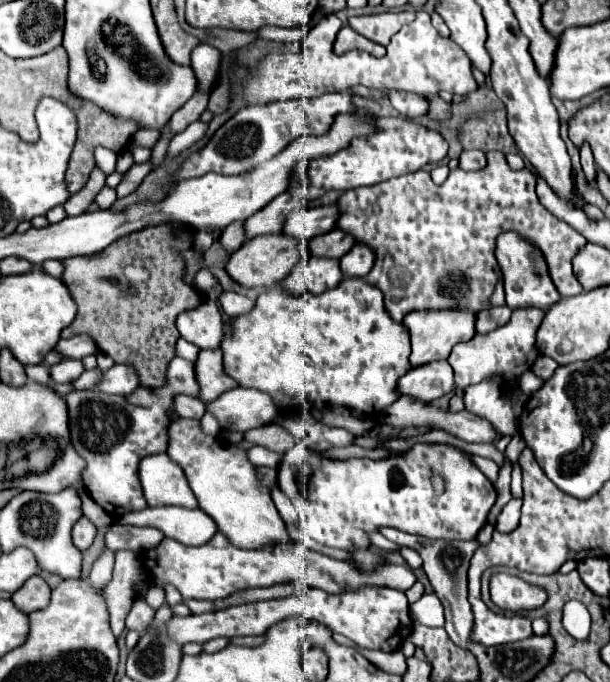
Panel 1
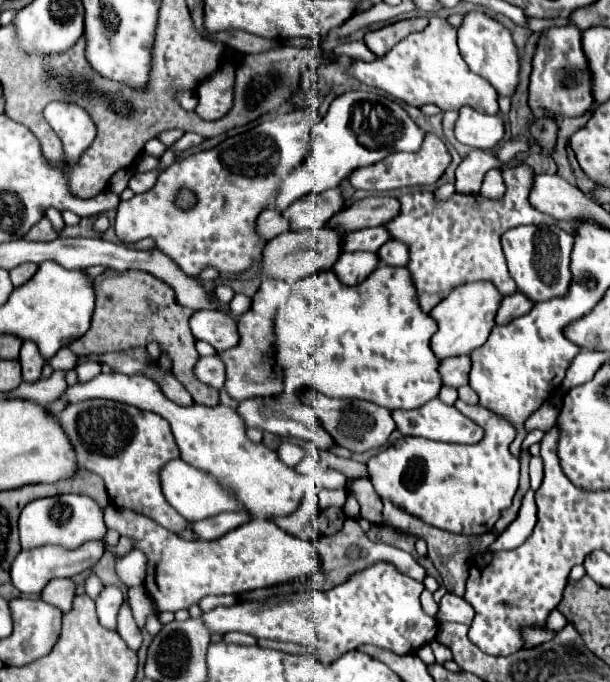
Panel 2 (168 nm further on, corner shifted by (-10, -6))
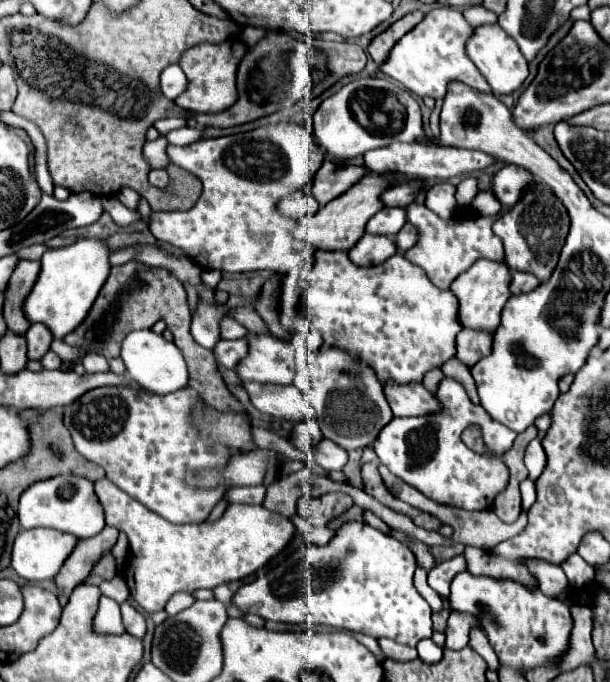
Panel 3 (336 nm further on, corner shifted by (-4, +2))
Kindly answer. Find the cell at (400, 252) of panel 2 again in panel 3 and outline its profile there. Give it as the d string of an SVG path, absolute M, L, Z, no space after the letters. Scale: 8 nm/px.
M406 222L404 228L402 228L402 232L398 232L398 236L396 236L398 250L400 250L400 252L406 252L406 250L410 250L416 242L418 242L418 228L416 228L414 224Z

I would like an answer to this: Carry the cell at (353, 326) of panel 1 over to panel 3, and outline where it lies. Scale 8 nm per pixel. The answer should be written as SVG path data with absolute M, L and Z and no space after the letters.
M318 250L308 288L304 290L302 314L320 332L322 342L362 356L362 360L376 370L380 382L398 380L400 384L422 380L428 370L438 368L452 358L456 354L456 336L464 328L458 320L458 298L450 290L436 288L422 268L406 262L400 254L394 254L376 266L356 266L348 258L348 252Z

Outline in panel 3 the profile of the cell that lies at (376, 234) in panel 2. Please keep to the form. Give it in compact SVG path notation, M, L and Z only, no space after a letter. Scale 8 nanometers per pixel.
M400 206L384 208L382 212L378 212L378 216L370 220L370 224L366 226L366 232L394 238L404 224L406 224L406 208L400 208Z

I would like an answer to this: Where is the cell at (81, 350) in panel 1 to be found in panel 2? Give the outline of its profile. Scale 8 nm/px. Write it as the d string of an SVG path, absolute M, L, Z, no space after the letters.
M70 348L58 350L58 354L48 362L54 370L72 370L78 364L78 356Z

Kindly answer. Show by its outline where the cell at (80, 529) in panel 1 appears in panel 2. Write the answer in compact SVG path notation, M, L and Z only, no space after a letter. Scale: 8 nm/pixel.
M92 540L82 544L80 548L68 552L56 546L42 546L42 548L34 548L34 550L22 550L16 560L12 562L12 584L22 592L22 594L40 594L42 588L54 580L54 578L70 578L74 574L80 574L88 568L92 568L100 556L104 554L104 542L102 540Z

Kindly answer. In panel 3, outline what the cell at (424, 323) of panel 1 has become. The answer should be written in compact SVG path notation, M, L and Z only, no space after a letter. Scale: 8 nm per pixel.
M478 260L476 264L472 264L466 272L462 272L456 280L454 286L450 286L450 290L454 294L458 294L458 302L460 302L460 320L464 328L486 328L486 330L496 330L500 324L500 316L502 316L502 308L506 304L506 300L512 296L510 292L510 268L506 264L506 260L494 262L494 260Z

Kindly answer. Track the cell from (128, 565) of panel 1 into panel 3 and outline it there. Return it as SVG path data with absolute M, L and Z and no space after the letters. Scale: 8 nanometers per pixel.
M122 604L120 608L122 608L122 620L124 620L124 626L126 626L126 632L142 638L146 634L146 620L144 620L142 612L138 612L130 604Z

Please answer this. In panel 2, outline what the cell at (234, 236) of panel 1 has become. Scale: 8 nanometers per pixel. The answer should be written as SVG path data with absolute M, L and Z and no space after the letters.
M264 210L258 218L256 218L256 232L260 238L270 240L278 234L282 234L284 230L288 230L288 222L282 218L280 212L272 212L272 210Z

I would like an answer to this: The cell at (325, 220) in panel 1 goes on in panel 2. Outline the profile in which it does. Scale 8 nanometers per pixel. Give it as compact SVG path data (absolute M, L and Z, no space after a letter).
M378 196L378 198L362 198L338 214L334 214L328 222L326 228L336 228L340 232L354 232L362 228L372 228L372 226L382 226L392 216L398 212L398 200L390 196Z

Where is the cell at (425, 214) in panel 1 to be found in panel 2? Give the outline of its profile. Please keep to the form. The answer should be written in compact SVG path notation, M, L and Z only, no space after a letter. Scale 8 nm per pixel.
M518 164L514 168L504 168L502 178L506 184L506 194L502 198L490 200L482 194L460 194L454 192L448 200L436 200L434 192L410 192L398 198L400 212L384 228L390 232L392 240L404 242L408 246L408 272L416 284L418 302L422 312L430 312L438 302L442 302L456 286L486 280L492 282L502 296L516 292L514 280L508 274L506 260L500 246L500 236L520 224L552 224L576 236L574 224L564 220L554 220L552 216L536 210L530 204L530 190L536 172L528 164Z

